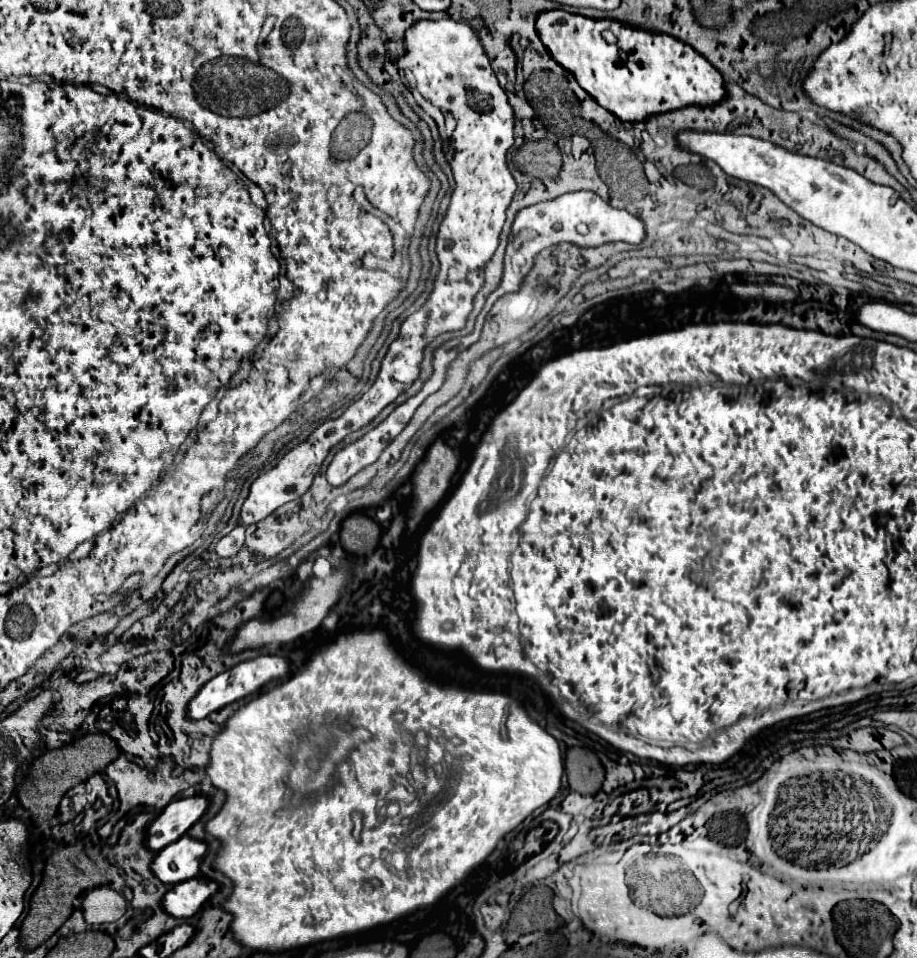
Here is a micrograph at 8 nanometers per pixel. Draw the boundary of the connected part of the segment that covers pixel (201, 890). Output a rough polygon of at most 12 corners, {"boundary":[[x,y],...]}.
{"boundary":[[203,876],[175,884],[163,908],[191,918],[219,890]]}

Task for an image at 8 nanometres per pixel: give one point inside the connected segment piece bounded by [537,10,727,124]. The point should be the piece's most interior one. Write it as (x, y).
(639, 75)

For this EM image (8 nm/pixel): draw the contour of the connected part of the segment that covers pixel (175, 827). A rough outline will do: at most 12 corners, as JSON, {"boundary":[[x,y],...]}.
{"boundary":[[205,794],[173,800],[149,826],[155,852],[177,842],[209,808]]}

